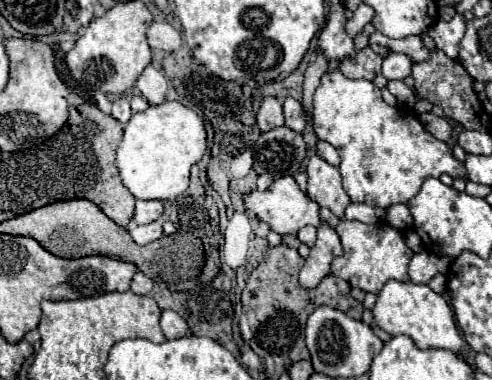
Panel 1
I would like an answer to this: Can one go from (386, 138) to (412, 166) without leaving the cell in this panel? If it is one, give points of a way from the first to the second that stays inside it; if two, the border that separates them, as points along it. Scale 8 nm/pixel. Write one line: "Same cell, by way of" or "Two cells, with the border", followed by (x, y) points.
Same cell, by way of (414, 158)

